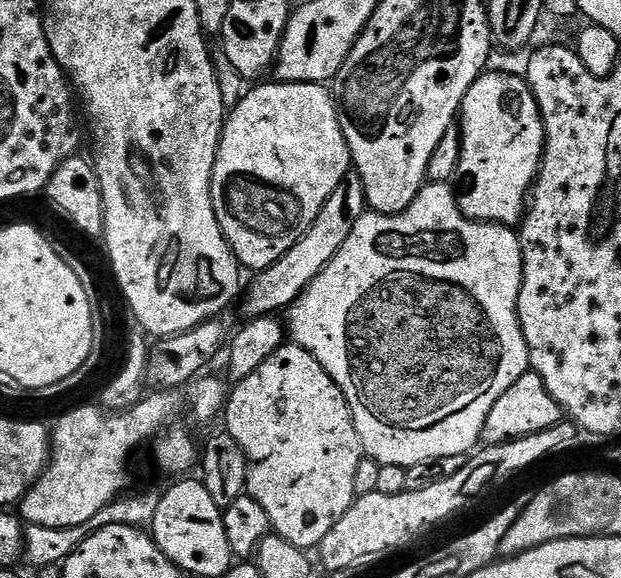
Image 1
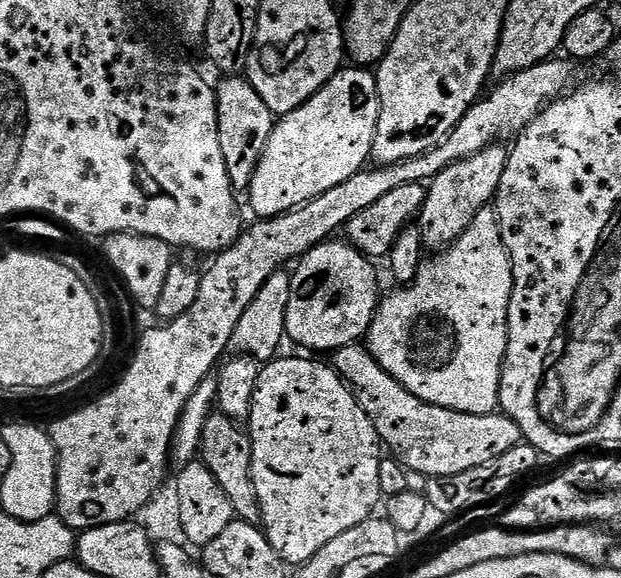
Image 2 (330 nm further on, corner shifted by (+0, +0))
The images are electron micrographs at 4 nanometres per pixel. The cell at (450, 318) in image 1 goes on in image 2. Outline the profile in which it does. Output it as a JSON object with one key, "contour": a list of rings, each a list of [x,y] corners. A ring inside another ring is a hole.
{"contour":[[[495,207],[483,208],[453,244],[429,255],[416,279],[383,297],[368,327],[366,346],[372,357],[410,394],[466,414],[490,414],[500,406],[500,371],[508,349],[508,307],[512,297],[512,260],[502,242]]]}

